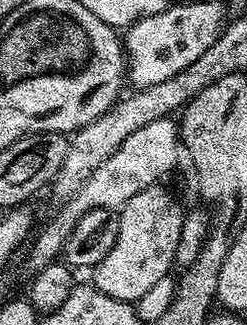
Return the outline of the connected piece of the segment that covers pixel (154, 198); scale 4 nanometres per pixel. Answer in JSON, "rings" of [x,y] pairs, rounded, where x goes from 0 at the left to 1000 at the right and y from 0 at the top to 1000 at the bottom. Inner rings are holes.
{"rings":[[[632,569],[603,582],[571,582],[555,606],[522,606],[502,637],[478,640],[482,689],[474,692],[474,742],[441,782],[377,825],[377,880],[409,902],[457,914],[474,926],[547,938],[563,917],[636,877],[672,846],[692,846],[709,822],[704,782],[717,772],[717,748],[729,738],[749,637],[709,615],[692,588],[672,588],[660,569]]]}

